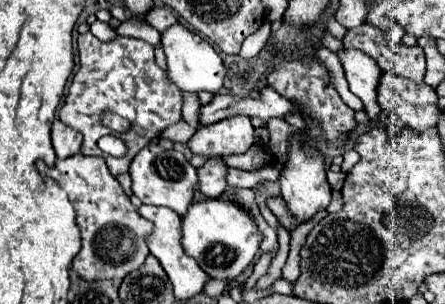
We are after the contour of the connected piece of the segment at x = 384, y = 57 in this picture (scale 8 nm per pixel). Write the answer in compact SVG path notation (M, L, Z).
M362 24L350 28L344 38L346 48L362 50L378 62L384 72L394 72L396 76L408 78L412 82L422 82L424 78L424 50L420 46L396 46L392 48L384 32L372 24Z

